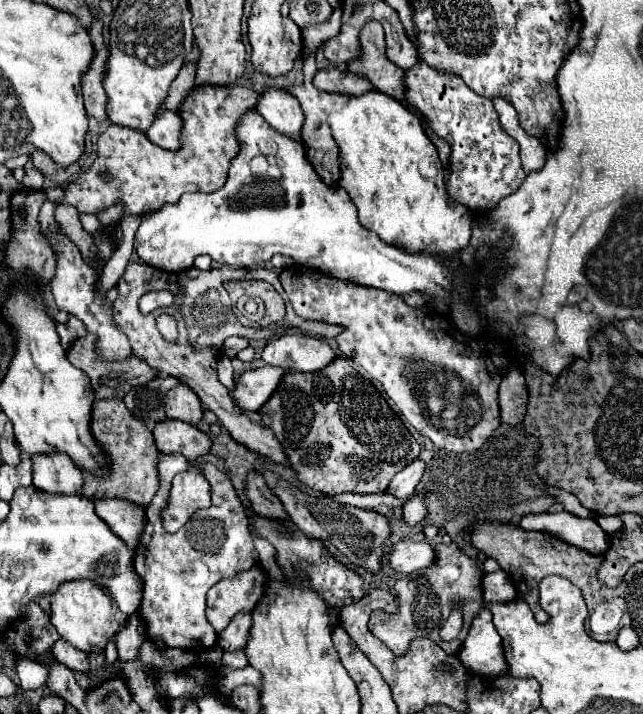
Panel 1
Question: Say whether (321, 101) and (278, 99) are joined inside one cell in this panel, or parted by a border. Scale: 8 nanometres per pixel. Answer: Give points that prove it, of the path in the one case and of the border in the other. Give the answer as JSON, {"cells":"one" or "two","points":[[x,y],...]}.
{"cells":"two","points":[[284,89],[288,94],[298,99],[304,113],[304,125],[301,129],[302,143]]}

